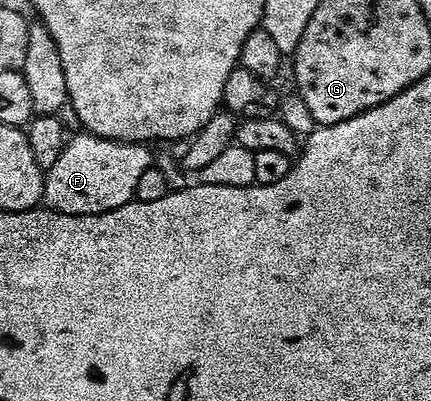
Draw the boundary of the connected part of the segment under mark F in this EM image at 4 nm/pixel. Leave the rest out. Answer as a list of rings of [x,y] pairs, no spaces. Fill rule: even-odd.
[[[88,134],[74,135],[45,177],[44,203],[65,216],[98,216],[134,203],[139,178],[155,164],[149,152],[144,144],[120,144]]]

